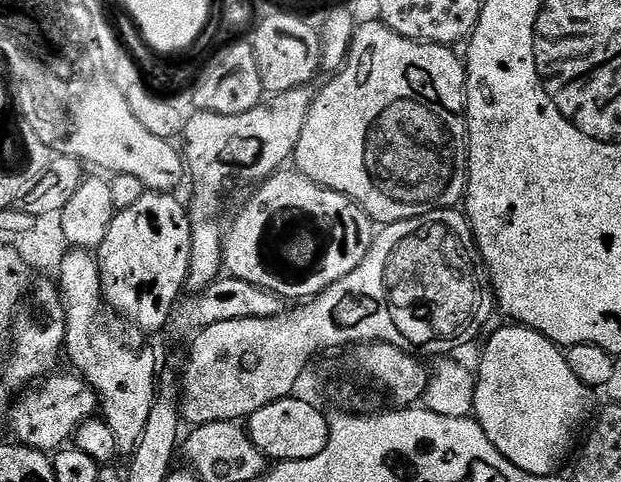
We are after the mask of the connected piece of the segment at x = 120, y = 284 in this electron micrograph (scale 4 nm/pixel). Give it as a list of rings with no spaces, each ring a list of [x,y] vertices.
[[[145,191],[144,195],[131,201],[133,204],[125,203],[113,215],[110,230],[106,230],[106,238],[102,238],[102,246],[98,250],[105,305],[111,311],[113,308],[114,311],[137,320],[144,332],[156,332],[169,323],[173,308],[186,288],[192,227],[185,201],[180,201],[178,197],[179,195],[170,192]]]

